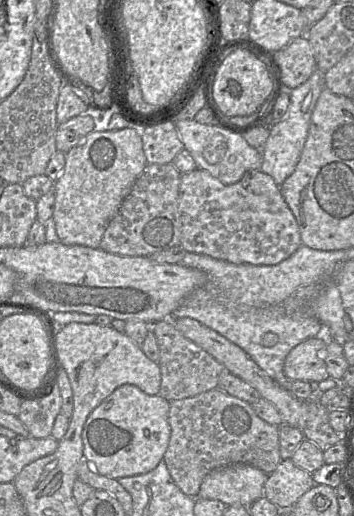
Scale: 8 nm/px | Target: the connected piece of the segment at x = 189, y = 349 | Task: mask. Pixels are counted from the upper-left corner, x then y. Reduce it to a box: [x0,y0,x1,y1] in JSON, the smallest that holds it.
[150,320,227,401]

